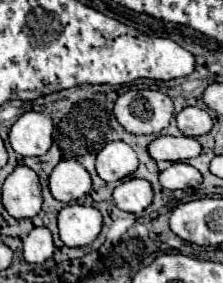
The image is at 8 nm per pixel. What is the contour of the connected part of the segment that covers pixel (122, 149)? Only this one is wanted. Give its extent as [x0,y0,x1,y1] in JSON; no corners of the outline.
[96,141,138,183]

